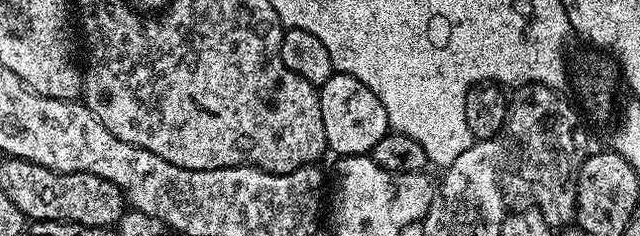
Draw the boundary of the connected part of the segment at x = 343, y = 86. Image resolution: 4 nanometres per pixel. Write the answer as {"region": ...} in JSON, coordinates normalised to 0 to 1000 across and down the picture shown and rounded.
{"region":[[[522,309],[508,356],[498,369],[498,398],[502,407],[508,602],[513,636],[522,640],[522,661],[577,657],[583,619],[602,572],[609,568],[608,500],[605,496],[605,462],[598,462],[598,428],[592,428],[592,411],[586,411],[586,394],[580,394],[580,377],[573,377],[573,360],[567,360],[567,343],[561,343],[555,322]]]}

